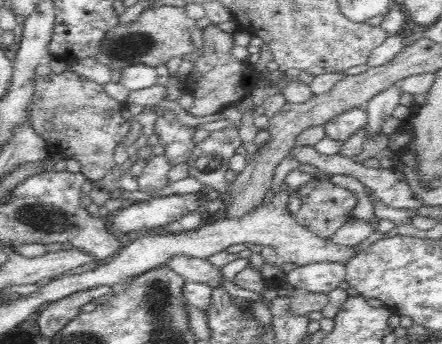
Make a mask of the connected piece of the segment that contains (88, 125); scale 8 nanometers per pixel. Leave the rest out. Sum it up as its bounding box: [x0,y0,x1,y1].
[30,70,130,182]

